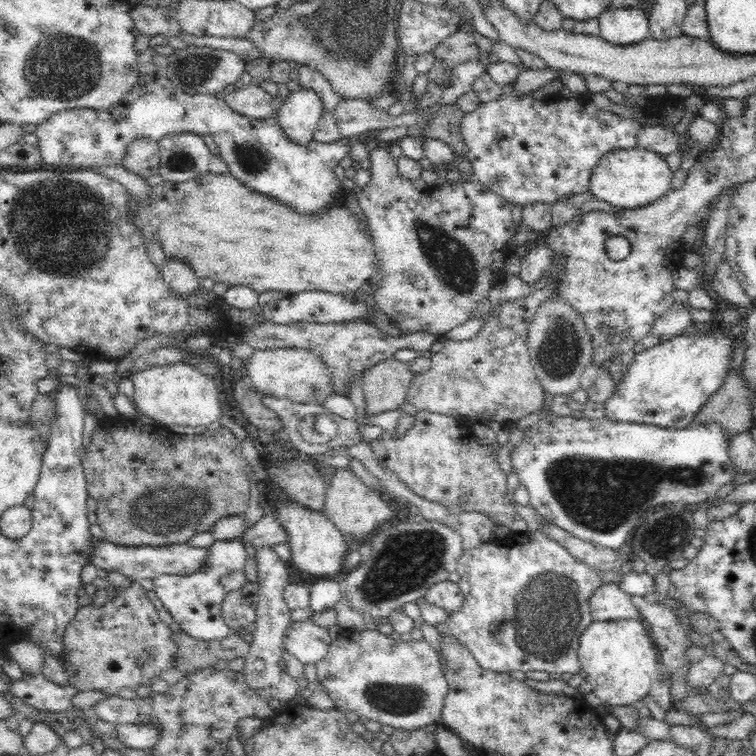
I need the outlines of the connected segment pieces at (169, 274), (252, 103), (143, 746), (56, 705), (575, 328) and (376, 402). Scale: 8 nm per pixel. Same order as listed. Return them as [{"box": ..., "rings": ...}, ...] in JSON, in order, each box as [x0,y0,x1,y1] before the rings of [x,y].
[{"box":[162,258,199,298],"rings":[[[168,258],[162,268],[162,276],[166,280],[165,284],[168,284],[169,292],[179,298],[190,296],[199,290],[194,270],[188,264],[182,264],[180,258]]]},{"box":[223,81,276,119],"rings":[[[253,81],[233,93],[225,94],[223,99],[236,113],[251,119],[263,119],[276,116],[276,109],[272,104],[274,97]]]},{"box":[115,724,161,750],"rings":[[[154,724],[115,725],[116,740],[134,750],[152,750],[161,738],[161,728]]]},{"box":[10,673,80,712],"rings":[[[41,673],[24,674],[23,679],[10,681],[10,690],[28,706],[44,712],[62,712],[72,706],[72,697],[80,690],[72,685],[59,685]]]},{"box":[527,294,593,396],"rings":[[[554,294],[540,303],[540,309],[528,328],[527,349],[531,365],[546,393],[554,396],[570,396],[581,388],[579,383],[582,373],[593,361],[590,333],[586,331],[584,319],[580,314],[558,295]]]},{"box":[361,357,413,416],"rings":[[[390,357],[365,370],[361,380],[365,412],[374,416],[387,410],[396,410],[406,403],[408,388],[413,380],[409,363]]]}]

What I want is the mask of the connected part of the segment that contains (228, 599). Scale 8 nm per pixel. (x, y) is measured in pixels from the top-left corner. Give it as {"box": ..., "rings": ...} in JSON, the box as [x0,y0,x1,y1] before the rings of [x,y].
{"box":[220,580,260,631],"rings":[[[258,580],[248,582],[236,590],[226,592],[220,613],[228,627],[233,631],[253,624],[256,620],[256,610],[259,602],[260,585]]]}

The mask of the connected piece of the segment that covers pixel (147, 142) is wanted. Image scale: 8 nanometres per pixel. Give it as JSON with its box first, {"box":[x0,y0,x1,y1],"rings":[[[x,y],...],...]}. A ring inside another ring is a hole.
{"box":[122,138,160,178],"rings":[[[136,138],[128,144],[122,165],[128,171],[146,178],[158,173],[160,166],[160,149],[157,141],[149,138]]]}

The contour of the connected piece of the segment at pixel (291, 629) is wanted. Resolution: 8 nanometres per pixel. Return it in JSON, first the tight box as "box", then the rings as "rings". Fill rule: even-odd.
{"box":[282,619,331,665],"rings":[[[308,619],[291,621],[282,636],[283,649],[302,664],[315,665],[326,656],[331,638],[327,628]]]}

